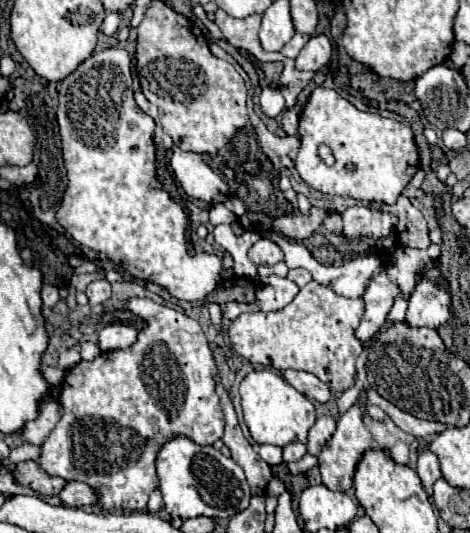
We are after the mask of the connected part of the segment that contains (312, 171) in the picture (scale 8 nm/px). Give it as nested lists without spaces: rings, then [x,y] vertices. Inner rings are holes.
[[[318,86],[310,94],[304,112],[300,114],[298,140],[300,152],[296,156],[296,170],[306,184],[324,194],[392,206],[420,168],[418,146],[408,124],[384,118],[380,114],[362,112],[336,90],[324,86]],[[320,144],[330,146],[336,160],[332,166],[326,166],[318,156]],[[346,164],[356,164],[356,172],[346,172]]]

